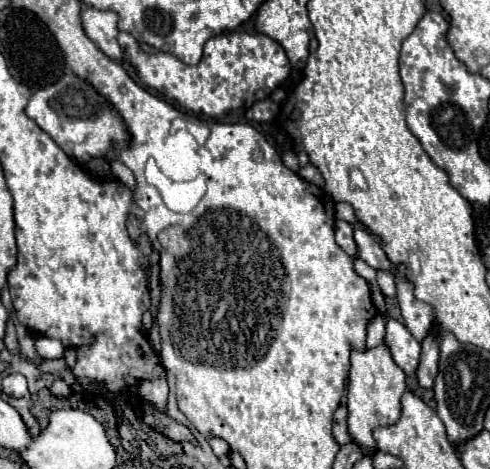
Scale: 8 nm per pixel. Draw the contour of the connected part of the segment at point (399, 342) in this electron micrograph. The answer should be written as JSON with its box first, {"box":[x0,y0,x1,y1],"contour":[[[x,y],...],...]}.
{"box":[384,319,420,377],"contour":[[[388,319],[384,341],[390,347],[390,353],[396,361],[396,365],[408,377],[416,375],[418,357],[420,357],[420,343],[410,335],[410,331],[402,323],[398,323],[396,319]]]}

